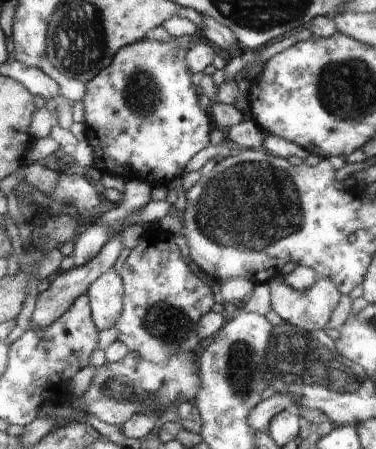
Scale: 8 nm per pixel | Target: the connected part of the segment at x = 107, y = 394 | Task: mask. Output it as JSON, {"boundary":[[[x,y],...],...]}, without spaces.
{"boundary":[[[137,352],[127,354],[127,358],[116,363],[96,366],[96,374],[88,390],[84,392],[81,400],[85,402],[84,411],[107,424],[120,425],[137,415],[147,415],[159,418],[165,413],[174,413],[182,402],[194,402],[194,398],[200,388],[200,376],[198,372],[198,358],[195,352],[177,353],[163,363],[143,362],[138,358]]]}

